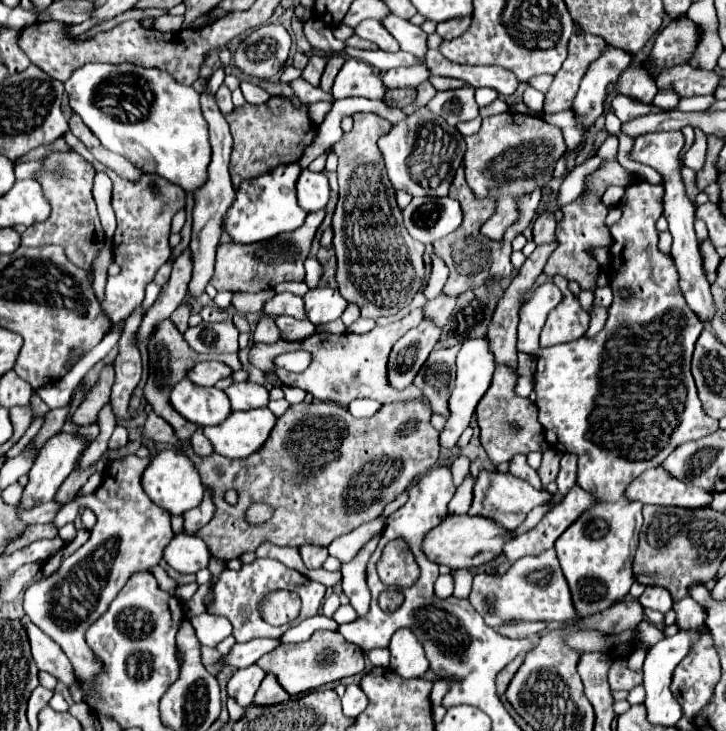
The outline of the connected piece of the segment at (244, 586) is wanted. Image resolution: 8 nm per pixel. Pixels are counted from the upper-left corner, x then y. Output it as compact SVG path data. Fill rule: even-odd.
M254 559L252 563L242 565L238 571L226 569L220 575L220 581L214 585L214 603L212 603L210 611L216 613L216 615L226 617L232 623L232 627L234 627L234 633L232 633L232 635L236 635L234 639L240 637L238 641L242 641L242 643L246 643L246 641L250 641L254 637L274 637L274 639L278 639L278 637L284 635L284 631L288 627L286 625L284 627L270 627L270 625L266 625L266 621L262 621L260 611L258 611L260 599L266 597L274 589L288 589L288 591L296 591L300 595L302 611L300 611L298 619L294 621L294 625L300 623L302 619L308 619L308 617L316 615L318 609L320 609L320 603L324 599L324 593L326 593L326 587L322 583L310 581L308 577L298 573L296 569L290 569L290 567L286 567L284 563L280 563L276 559ZM306 593L308 595L316 595L316 599L314 601L306 599Z

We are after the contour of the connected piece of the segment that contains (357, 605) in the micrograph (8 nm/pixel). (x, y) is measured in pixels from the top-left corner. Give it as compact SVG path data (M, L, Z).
M372 537L360 551L354 561L348 561L342 565L342 589L346 597L350 599L350 605L356 609L356 613L362 617L370 607L370 591L366 585L366 563L374 549L378 547L378 537Z

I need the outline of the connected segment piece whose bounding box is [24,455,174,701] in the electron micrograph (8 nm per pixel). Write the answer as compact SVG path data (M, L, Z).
M136 455L110 463L94 495L77 498L62 507L53 521L58 528L73 521L77 506L90 507L98 523L90 539L76 553L66 557L54 575L34 581L24 593L26 615L62 647L74 667L84 701L90 695L90 681L94 681L98 673L104 673L102 661L98 661L98 657L90 653L90 645L86 645L86 629L106 613L110 601L114 601L122 585L126 585L136 571L148 571L162 559L164 547L174 537L170 513L154 505L142 491L140 477L148 463L150 459L140 459Z

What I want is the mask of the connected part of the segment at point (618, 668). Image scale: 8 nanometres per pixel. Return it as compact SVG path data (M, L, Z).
M618 659L610 667L608 681L610 681L612 691L628 691L634 685L642 683L642 671L632 671L628 667L628 659Z

